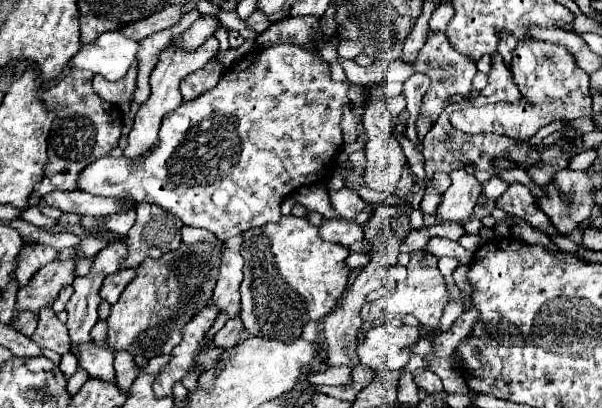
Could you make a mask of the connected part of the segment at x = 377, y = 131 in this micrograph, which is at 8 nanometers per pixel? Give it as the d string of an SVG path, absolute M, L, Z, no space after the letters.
M369 85L369 101L365 105L365 115L363 115L363 125L367 133L367 143L365 143L365 155L367 155L367 167L365 167L365 185L373 191L393 195L397 189L397 183L401 179L401 171L405 167L405 155L401 151L399 141L393 135L393 125L395 125L395 115L387 111L389 101L381 97L381 85Z

